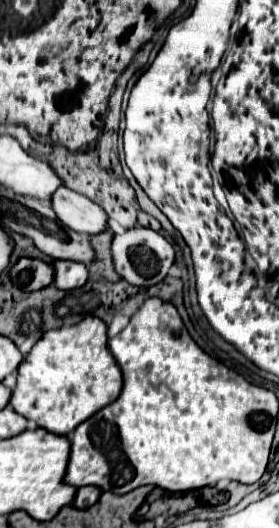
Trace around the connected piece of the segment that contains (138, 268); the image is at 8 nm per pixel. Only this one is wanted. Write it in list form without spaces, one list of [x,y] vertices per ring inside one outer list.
[[[137,226],[137,230],[125,230],[123,234],[117,234],[113,238],[111,248],[113,248],[115,270],[119,270],[119,274],[133,286],[149,288],[163,282],[165,276],[169,274],[169,268],[175,262],[173,246],[161,234],[149,228],[141,228],[141,226]]]

